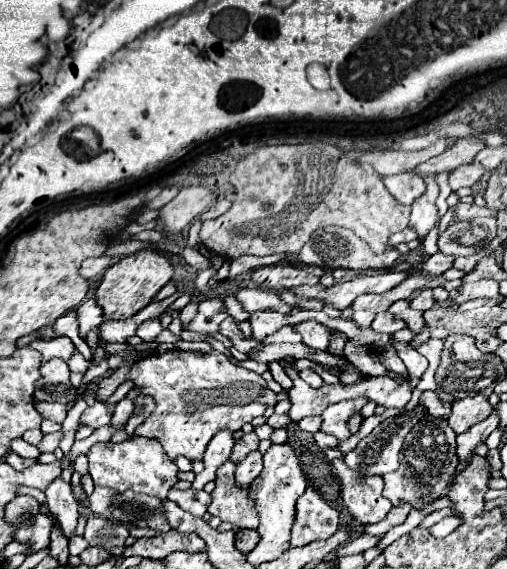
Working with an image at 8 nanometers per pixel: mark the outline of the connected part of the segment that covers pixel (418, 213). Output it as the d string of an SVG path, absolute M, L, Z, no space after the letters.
M428 176L426 178L426 194L420 196L412 204L412 214L410 214L410 224L408 224L412 230L416 230L418 240L424 240L426 234L440 222L436 198L438 198L438 186L434 182L434 176Z

